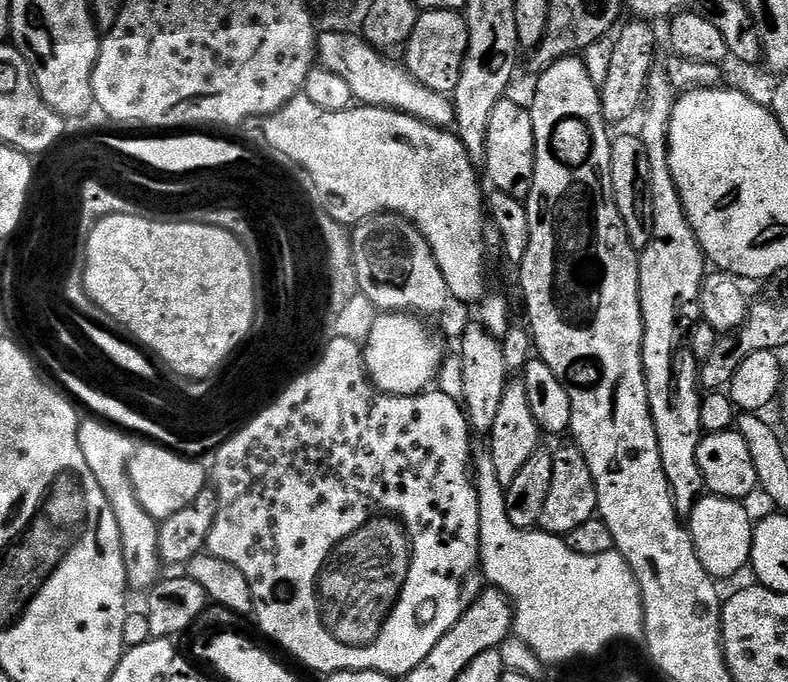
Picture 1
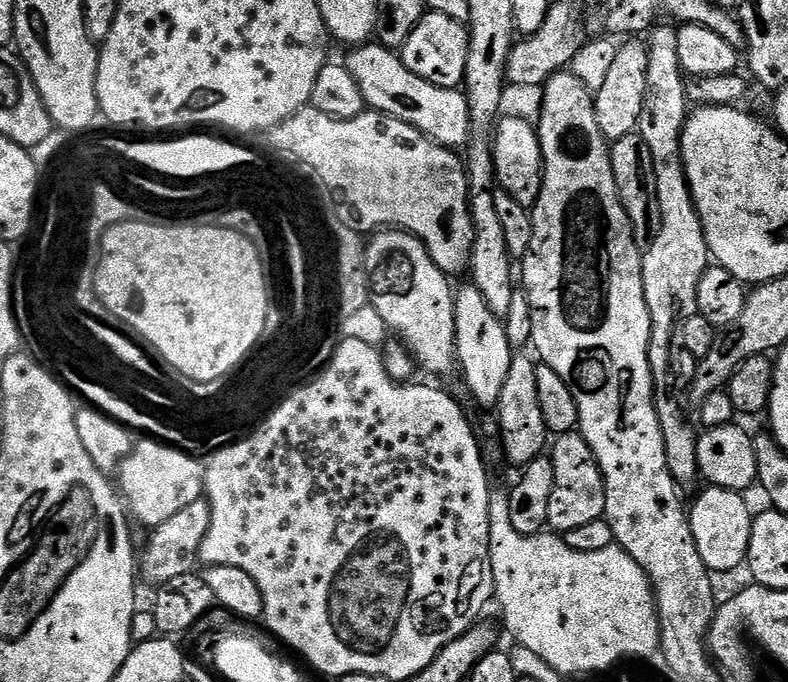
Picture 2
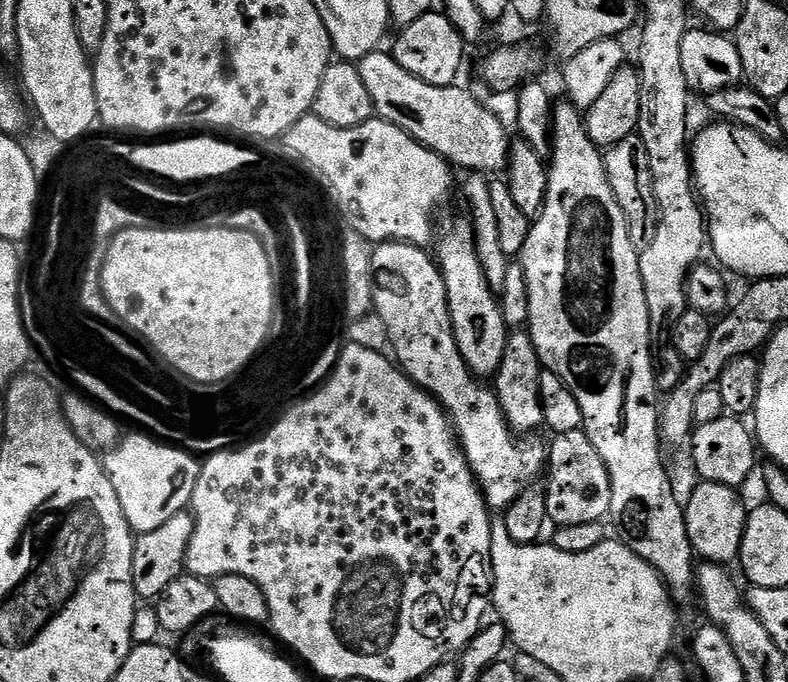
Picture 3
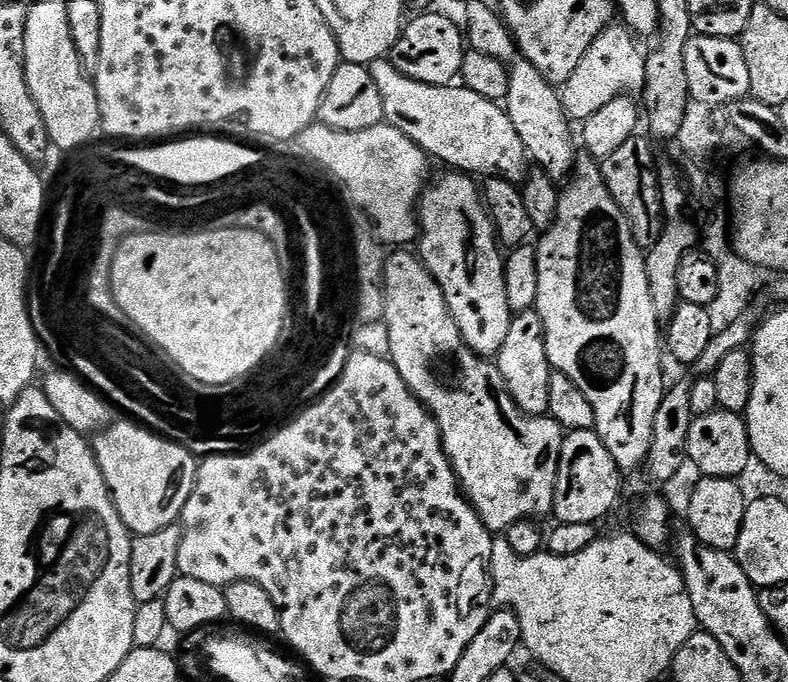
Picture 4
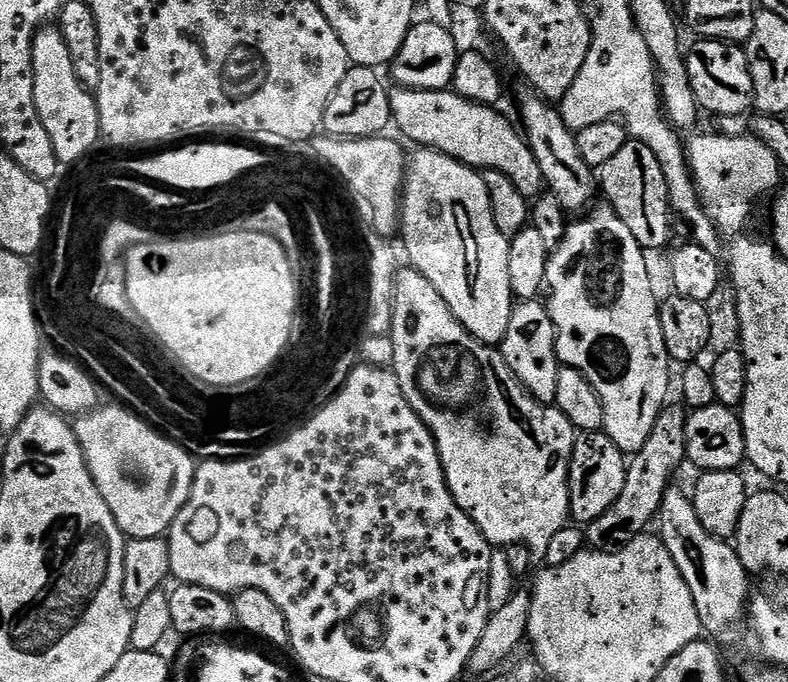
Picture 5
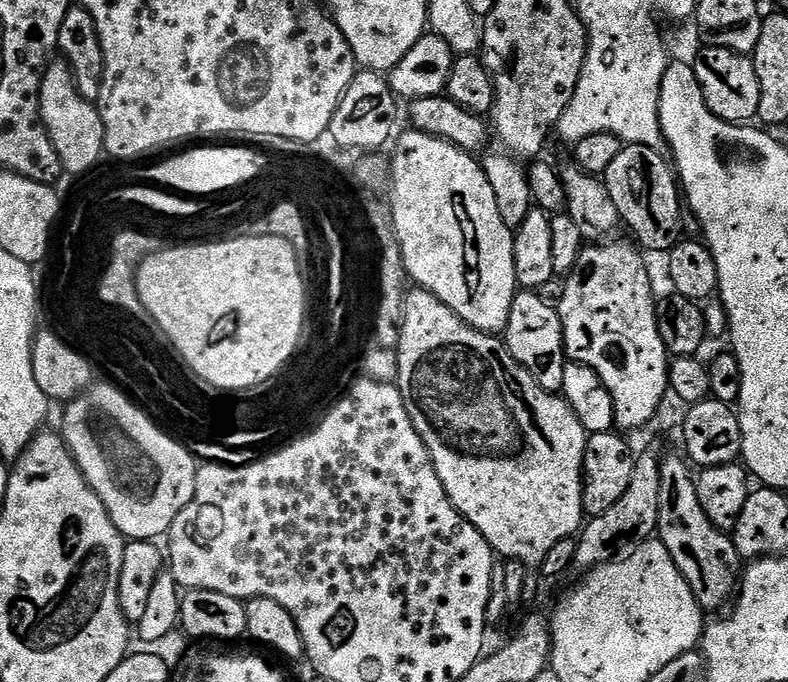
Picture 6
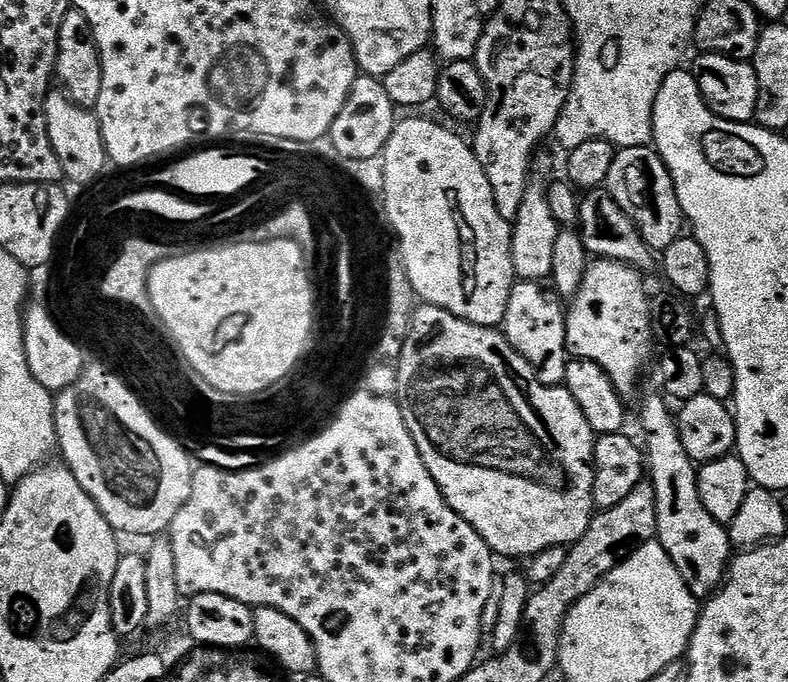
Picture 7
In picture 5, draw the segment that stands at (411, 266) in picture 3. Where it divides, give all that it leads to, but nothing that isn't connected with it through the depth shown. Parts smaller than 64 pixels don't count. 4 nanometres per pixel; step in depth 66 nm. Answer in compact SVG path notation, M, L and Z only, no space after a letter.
M411 266L401 267L396 273L394 290L392 291L390 337L394 344L391 371L395 372L398 382L402 386L402 394L406 394L406 402L410 402L414 414L418 414L418 418L422 418L422 422L428 427L434 438L442 462L444 477L456 505L472 519L474 526L478 526L478 530L482 530L482 534L488 539L489 544L493 546L521 544L532 551L533 557L543 558L550 546L550 538L554 538L554 534L558 534L558 530L569 527L570 524L568 471L570 470L570 458L574 450L574 442L578 435L576 428L570 422L570 418L566 418L566 414L562 414L562 410L558 410L553 405L543 404L535 400L533 396L529 396L520 384L520 380L506 366L504 355L500 353L499 347L484 344L481 340L476 340L470 335L462 326L462 322L458 322L458 318L454 318L450 306L446 306L446 302L442 302L442 294L438 294L438 290L434 290L432 283L426 278L422 278L422 274Z

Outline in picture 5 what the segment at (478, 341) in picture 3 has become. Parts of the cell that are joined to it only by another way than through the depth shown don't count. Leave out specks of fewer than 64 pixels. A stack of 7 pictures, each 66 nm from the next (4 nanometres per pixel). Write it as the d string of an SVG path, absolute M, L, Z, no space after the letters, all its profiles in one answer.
M417 147L404 169L399 235L404 235L407 263L442 294L454 318L476 340L499 345L514 307L509 259L510 240L498 230L483 175L433 148Z

